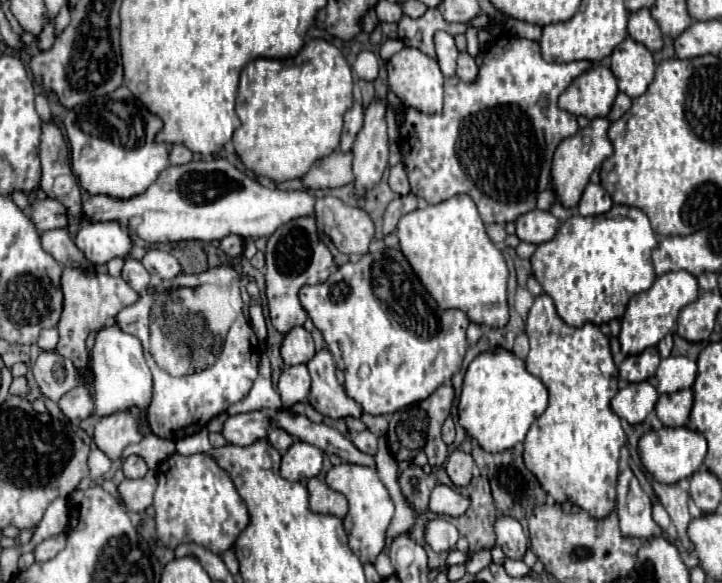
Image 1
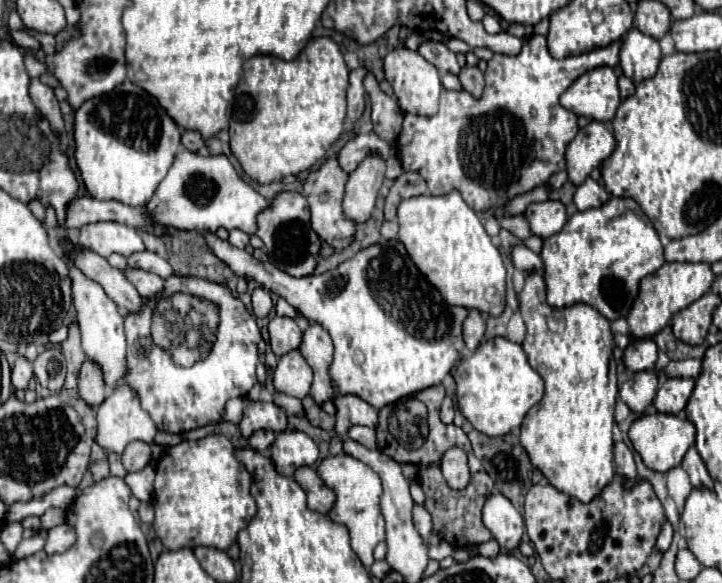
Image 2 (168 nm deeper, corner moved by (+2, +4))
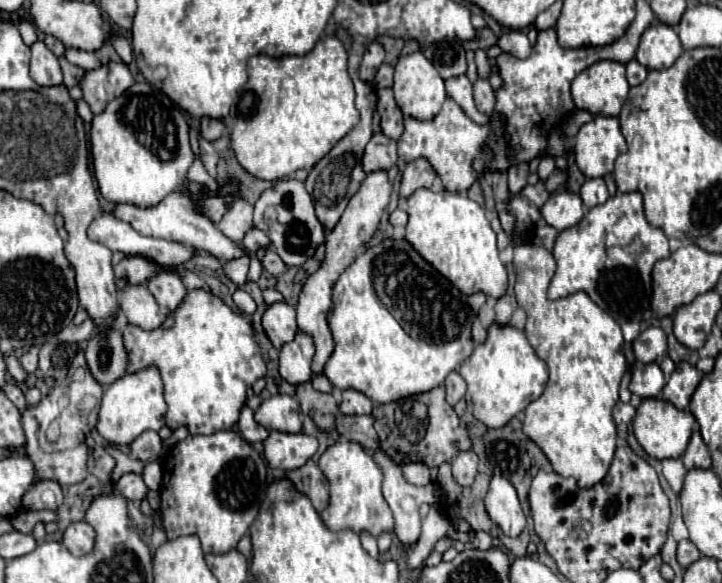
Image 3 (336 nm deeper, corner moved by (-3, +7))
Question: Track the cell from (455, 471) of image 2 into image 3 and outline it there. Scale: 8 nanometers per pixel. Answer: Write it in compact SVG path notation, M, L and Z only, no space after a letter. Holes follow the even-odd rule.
M462 451L456 453L450 461L452 465L452 475L456 479L456 483L460 483L462 487L468 487L474 483L476 477L476 467L478 467L478 455L474 451Z

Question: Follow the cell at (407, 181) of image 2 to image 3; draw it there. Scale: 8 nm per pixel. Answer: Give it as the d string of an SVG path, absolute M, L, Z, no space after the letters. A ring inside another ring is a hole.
M416 159L408 163L408 167L402 173L402 181L400 181L400 199L410 197L420 187L430 189L434 179L436 179L436 171L430 167L426 159Z

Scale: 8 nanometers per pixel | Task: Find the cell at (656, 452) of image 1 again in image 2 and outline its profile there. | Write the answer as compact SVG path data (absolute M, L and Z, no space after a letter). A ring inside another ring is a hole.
M661 412L645 414L631 424L629 440L631 440L633 448L637 450L637 454L643 458L647 468L657 470L657 472L667 472L667 470L679 466L685 452L689 450L689 446L695 444L695 426L693 426L693 422L673 416L673 414L661 414Z

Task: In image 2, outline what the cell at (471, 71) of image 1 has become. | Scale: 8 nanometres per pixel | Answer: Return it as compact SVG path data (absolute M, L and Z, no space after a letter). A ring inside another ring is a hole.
M465 66L459 74L459 80L463 84L463 90L467 90L473 98L481 98L485 82L483 82L483 72L477 66Z

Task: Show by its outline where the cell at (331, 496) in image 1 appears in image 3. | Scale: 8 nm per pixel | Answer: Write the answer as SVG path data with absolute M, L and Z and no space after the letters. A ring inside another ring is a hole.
M312 459L306 461L306 465L302 465L300 469L286 471L286 477L296 485L300 493L306 493L310 497L318 513L326 509L326 505L330 503L330 485L320 467Z

